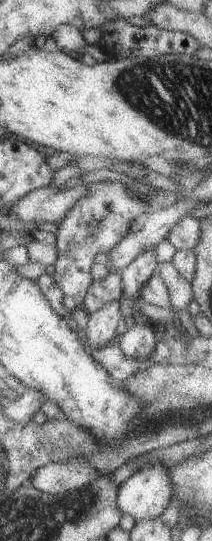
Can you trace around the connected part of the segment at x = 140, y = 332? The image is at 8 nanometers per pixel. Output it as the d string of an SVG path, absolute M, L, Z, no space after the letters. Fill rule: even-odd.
M134 323L114 342L118 345L119 351L123 353L123 357L139 361L139 359L149 357L155 347L154 330L145 323Z

